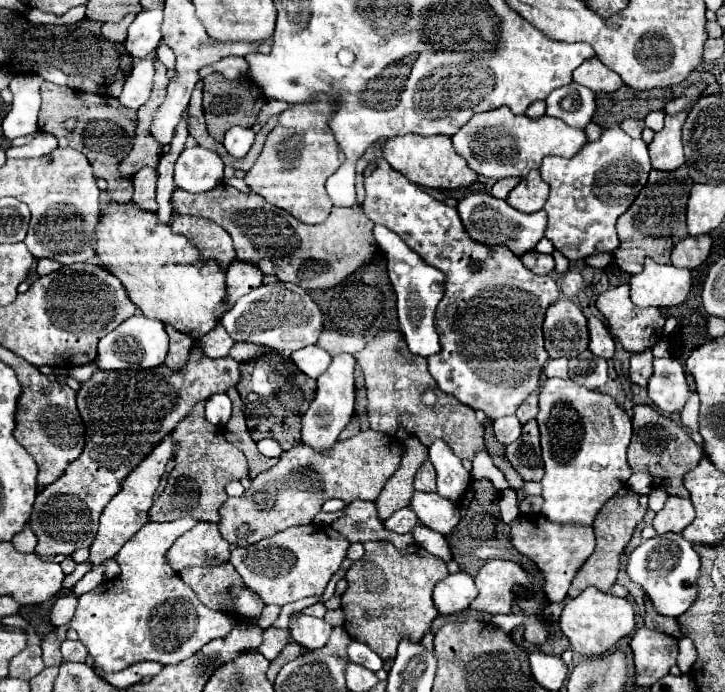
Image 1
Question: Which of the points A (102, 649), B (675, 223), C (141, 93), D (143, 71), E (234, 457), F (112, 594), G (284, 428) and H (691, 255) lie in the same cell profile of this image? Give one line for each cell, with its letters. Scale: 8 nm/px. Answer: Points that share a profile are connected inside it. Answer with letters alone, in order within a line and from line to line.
A F
B
C D
E
G
H

